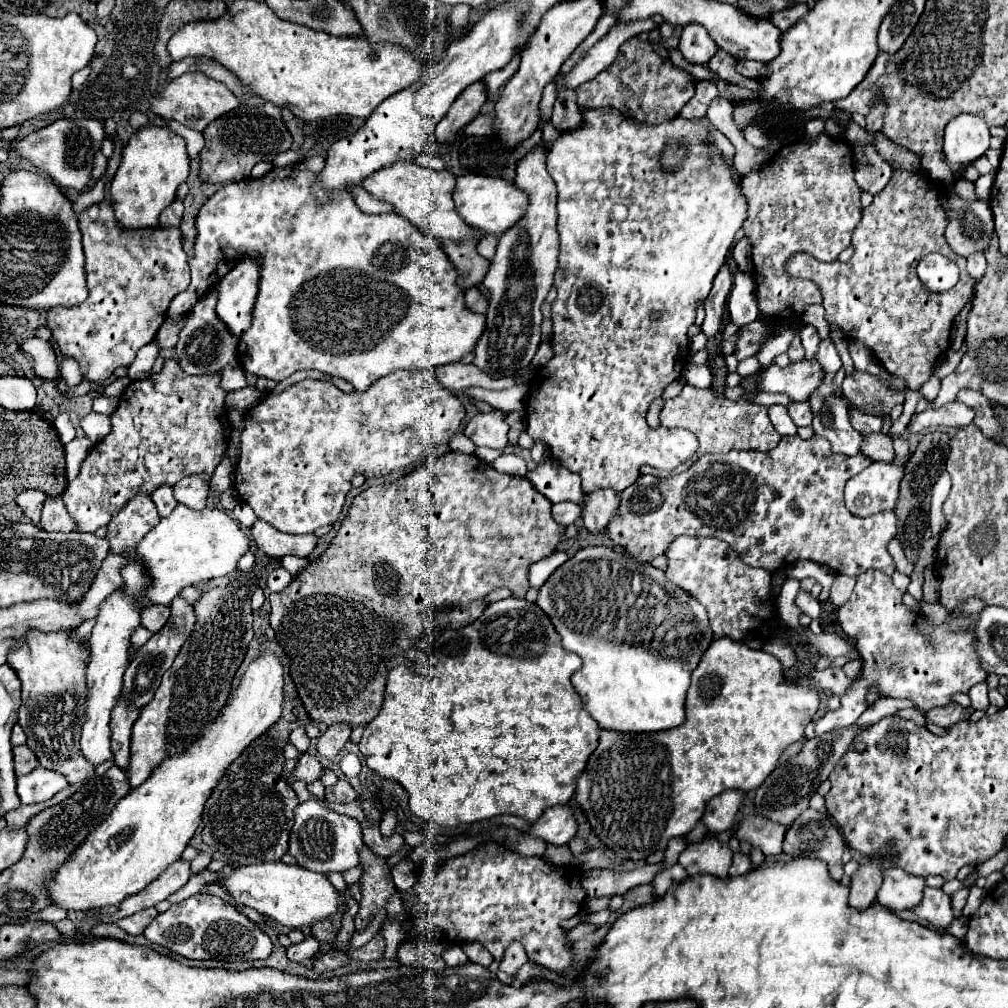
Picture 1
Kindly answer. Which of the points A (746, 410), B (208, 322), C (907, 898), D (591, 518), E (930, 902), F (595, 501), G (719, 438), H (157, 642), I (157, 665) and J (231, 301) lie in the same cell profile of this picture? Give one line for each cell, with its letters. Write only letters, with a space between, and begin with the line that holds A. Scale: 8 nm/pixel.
A G
B
C
D F
E
H I
J

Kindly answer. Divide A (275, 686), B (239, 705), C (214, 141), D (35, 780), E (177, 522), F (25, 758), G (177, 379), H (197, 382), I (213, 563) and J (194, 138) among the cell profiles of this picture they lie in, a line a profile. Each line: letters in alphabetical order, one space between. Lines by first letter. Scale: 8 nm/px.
A B
C
D
E I
F
G H
J

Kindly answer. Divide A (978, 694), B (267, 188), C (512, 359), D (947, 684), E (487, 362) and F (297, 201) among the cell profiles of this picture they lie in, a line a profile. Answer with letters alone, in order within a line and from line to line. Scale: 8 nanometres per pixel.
A
B F
C E
D

